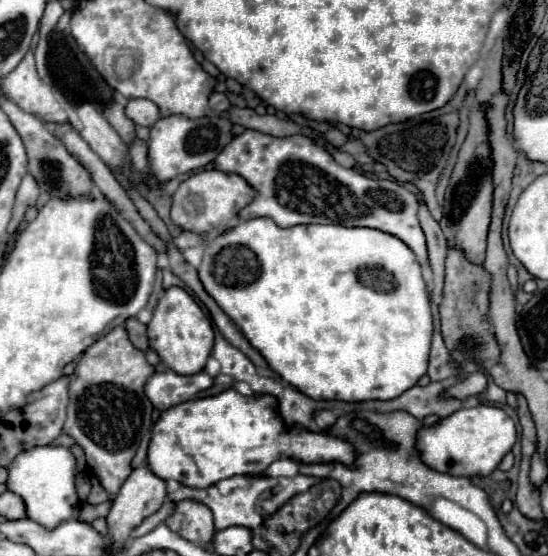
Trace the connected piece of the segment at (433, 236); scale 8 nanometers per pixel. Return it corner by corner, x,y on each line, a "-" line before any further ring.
417,195
419,199
419,221
423,227
423,233
427,237
427,247
429,247
429,259
431,259
431,271
433,271
433,281
435,281
435,293
443,291
443,277
445,277
445,269
443,269
443,261
447,257
447,239
439,227
439,223
431,217
423,195

